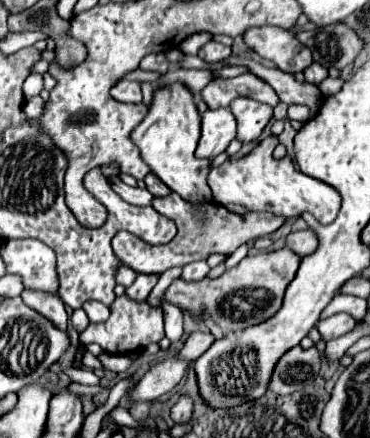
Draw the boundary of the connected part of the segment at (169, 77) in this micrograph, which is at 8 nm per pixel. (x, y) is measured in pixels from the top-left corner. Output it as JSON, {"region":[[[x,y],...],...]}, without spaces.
{"region":[[[171,69],[171,71],[163,77],[161,85],[169,85],[169,83],[175,83],[175,81],[181,81],[181,83],[185,83],[195,95],[199,95],[199,91],[201,91],[209,81],[213,81],[213,79],[215,79],[215,75],[213,75],[211,71],[199,71],[199,69]]]}

